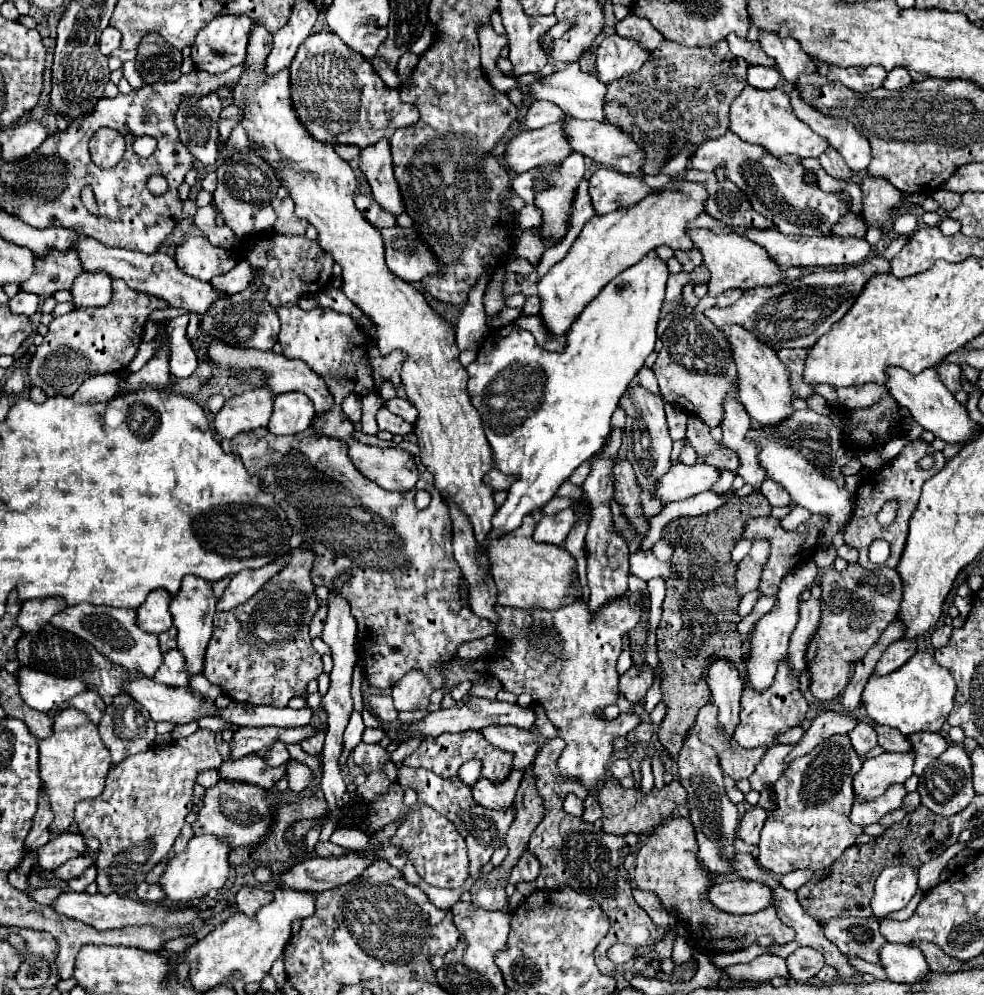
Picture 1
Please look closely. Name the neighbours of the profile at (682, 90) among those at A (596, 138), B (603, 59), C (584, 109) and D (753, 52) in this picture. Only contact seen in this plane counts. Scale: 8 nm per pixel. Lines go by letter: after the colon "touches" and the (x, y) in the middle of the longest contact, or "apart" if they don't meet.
A: touches (632, 139)
B: touches (630, 72)
C: touches (603, 103)
D: touches (734, 54)

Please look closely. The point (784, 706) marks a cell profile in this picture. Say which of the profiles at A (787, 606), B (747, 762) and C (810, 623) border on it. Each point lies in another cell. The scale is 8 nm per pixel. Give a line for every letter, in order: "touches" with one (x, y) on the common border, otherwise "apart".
A: touches (772, 680)
B: touches (751, 747)
C: touches (790, 668)

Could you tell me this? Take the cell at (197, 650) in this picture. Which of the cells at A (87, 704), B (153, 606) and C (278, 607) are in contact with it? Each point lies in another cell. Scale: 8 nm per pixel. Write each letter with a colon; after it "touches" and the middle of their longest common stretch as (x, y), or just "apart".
A: apart
B: touches (169, 612)
C: touches (208, 641)

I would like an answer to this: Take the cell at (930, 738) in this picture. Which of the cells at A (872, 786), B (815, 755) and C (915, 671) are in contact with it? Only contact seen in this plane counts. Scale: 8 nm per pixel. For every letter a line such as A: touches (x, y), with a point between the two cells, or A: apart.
A: touches (914, 760)
B: apart
C: touches (922, 731)

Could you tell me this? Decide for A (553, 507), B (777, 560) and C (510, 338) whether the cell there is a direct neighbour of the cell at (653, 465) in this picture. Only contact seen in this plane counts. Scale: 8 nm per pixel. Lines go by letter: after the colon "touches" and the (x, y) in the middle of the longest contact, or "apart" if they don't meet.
A: apart
B: apart
C: touches (624, 392)

